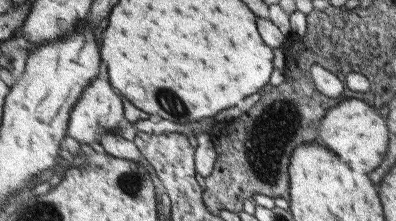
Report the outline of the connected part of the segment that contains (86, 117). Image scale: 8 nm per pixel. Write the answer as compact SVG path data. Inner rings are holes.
M101 63L101 72L85 86L73 108L68 135L81 144L84 150L88 150L88 144L98 143L101 132L112 133L121 118L121 100L119 95L113 93L113 88L109 87L105 77L105 65Z

